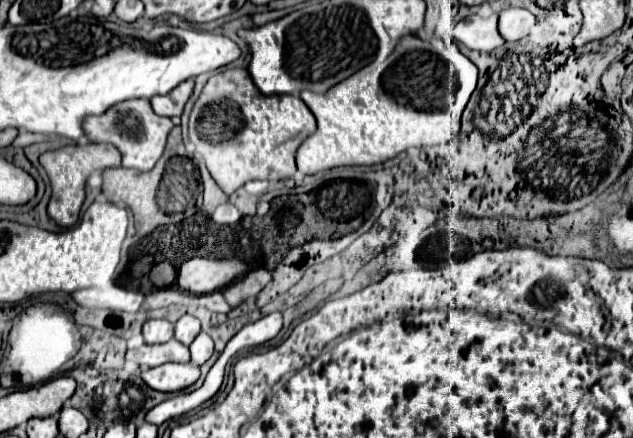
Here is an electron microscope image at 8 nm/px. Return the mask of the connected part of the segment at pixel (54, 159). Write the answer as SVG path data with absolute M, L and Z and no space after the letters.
M70 144L70 146L62 146L58 150L52 150L52 152L44 152L40 156L40 164L48 172L50 182L52 182L52 198L48 202L48 214L56 224L70 228L78 222L78 214L80 214L82 202L84 202L84 186L86 186L88 176L96 170L120 166L120 152L112 144L84 144L84 146Z

